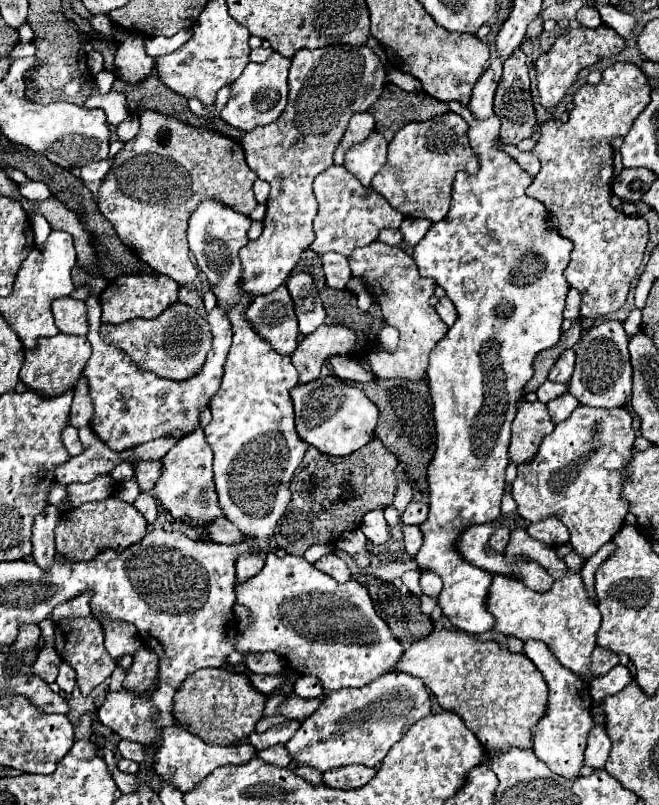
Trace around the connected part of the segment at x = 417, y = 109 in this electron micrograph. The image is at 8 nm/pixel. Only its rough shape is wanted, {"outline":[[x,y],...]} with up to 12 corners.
{"outline":[[385,84],[369,108],[377,132],[389,142],[409,122],[447,114],[449,106],[427,94]]}

